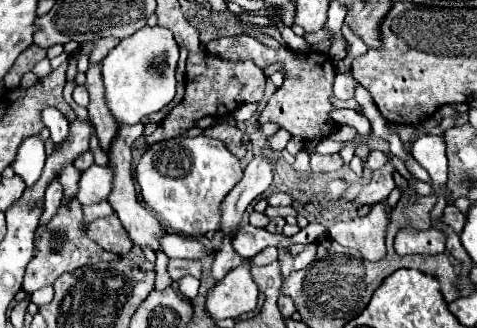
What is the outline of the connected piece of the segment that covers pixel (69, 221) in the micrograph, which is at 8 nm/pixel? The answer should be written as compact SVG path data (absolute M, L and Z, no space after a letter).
M71 198L69 202L63 202L59 206L57 214L47 224L39 224L39 228L35 230L35 256L25 270L23 290L35 292L41 286L53 284L65 272L71 272L71 270L85 266L85 264L111 262L113 258L115 258L115 254L99 248L99 244L95 244L87 236L87 230L83 226L83 210L81 210L77 198Z

